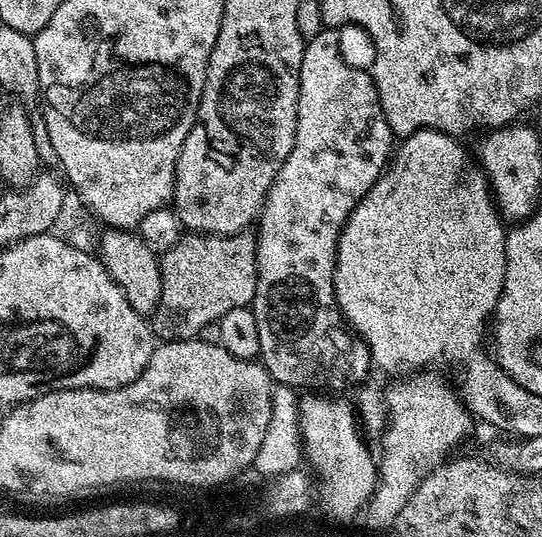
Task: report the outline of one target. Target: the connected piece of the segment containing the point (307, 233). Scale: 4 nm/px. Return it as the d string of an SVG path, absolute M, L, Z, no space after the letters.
M326 28L319 32L319 36L308 39L305 43L305 51L303 52L303 64L299 68L299 104L297 105L297 131L295 132L295 144L291 148L291 152L287 156L287 160L283 164L283 168L279 168L277 179L273 184L265 202L261 205L261 213L256 219L255 237L257 240L257 275L258 281L266 287L273 288L273 280L281 280L281 278L289 278L289 274L301 274L305 278L311 278L315 282L333 282L333 273L335 272L335 260L337 259L337 245L339 244L339 236L341 230L345 227L345 222L349 219L349 213L357 203L363 200L363 196L372 188L377 179L381 177L391 155L395 150L395 135L393 129L387 124L387 116L383 114L381 101L377 95L377 89L373 83L372 73L368 69L360 70L357 66L352 66L347 59L341 55L341 38L336 29Z

